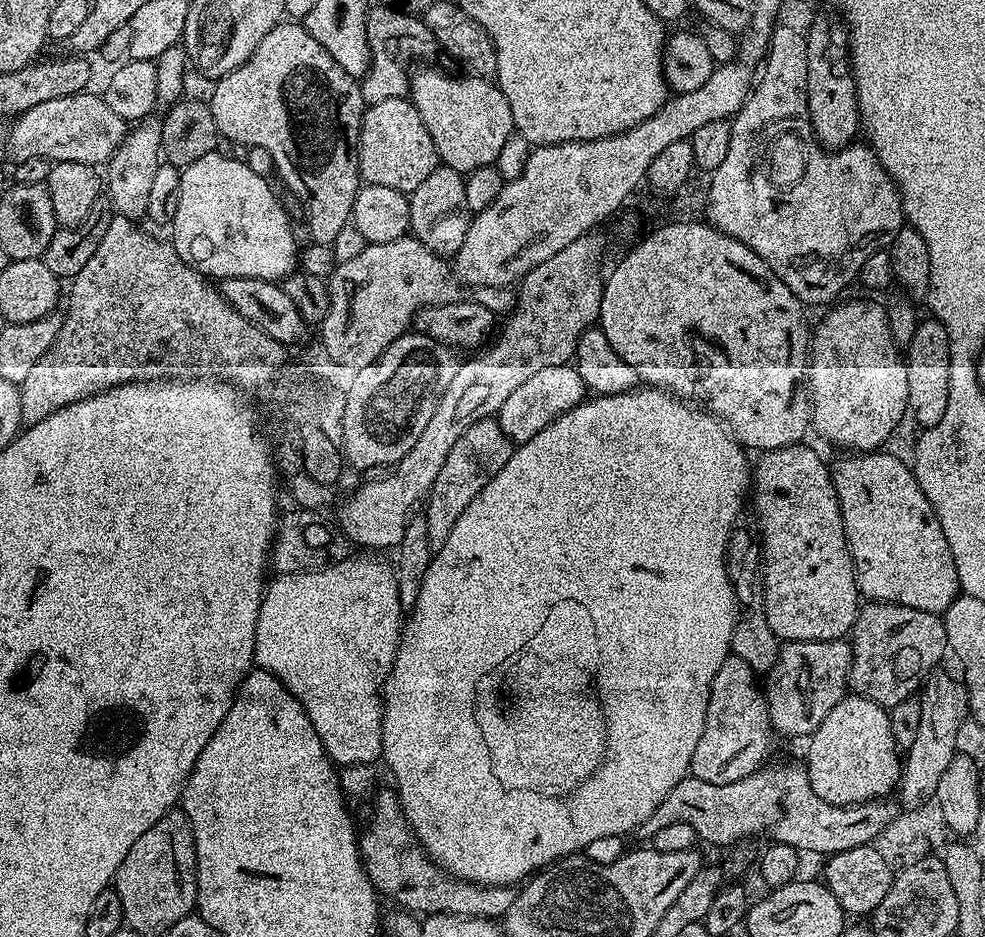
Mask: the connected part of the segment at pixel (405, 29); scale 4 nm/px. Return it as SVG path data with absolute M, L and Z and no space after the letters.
M380 3L368 9L366 38L372 51L372 61L367 74L359 81L365 105L386 102L386 98L407 97L410 92L412 59L415 56L428 56L438 48L431 30L424 25L419 15Z

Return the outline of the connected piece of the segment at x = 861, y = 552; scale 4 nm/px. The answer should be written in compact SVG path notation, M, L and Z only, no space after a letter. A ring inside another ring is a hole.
M877 450L875 452L861 452L859 454L844 454L840 461L831 465L832 485L838 494L838 502L842 510L842 526L846 534L848 549L852 555L852 564L856 568L856 586L860 590L861 597L868 602L879 602L881 604L901 604L914 610L923 612L935 612L943 614L948 607L961 595L960 583L958 582L958 570L954 566L954 554L950 554L950 542L946 542L946 534L942 534L942 526L916 481L916 473L911 467L908 468L896 456L891 456L888 450Z

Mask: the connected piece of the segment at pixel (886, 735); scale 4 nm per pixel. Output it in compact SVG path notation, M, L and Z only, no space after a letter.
M845 694L838 706L822 718L818 730L812 733L807 744L806 771L818 798L834 806L846 806L875 802L891 797L897 791L902 756L890 730L888 712L873 700Z

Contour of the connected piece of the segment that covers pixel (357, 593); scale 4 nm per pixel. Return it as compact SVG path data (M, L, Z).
M349 558L339 562L321 566L314 572L299 572L289 576L277 575L276 581L269 583L264 590L264 600L258 612L258 626L256 627L256 641L254 642L254 664L259 671L274 674L298 698L298 702L306 710L314 730L318 730L318 738L326 750L326 754L337 766L350 764L375 765L375 760L381 759L384 747L382 746L382 722L384 721L384 697L382 695L388 675L392 673L392 663L396 661L396 650L400 646L402 631L402 609L398 598L396 574L391 567L383 568L376 560L355 560Z

